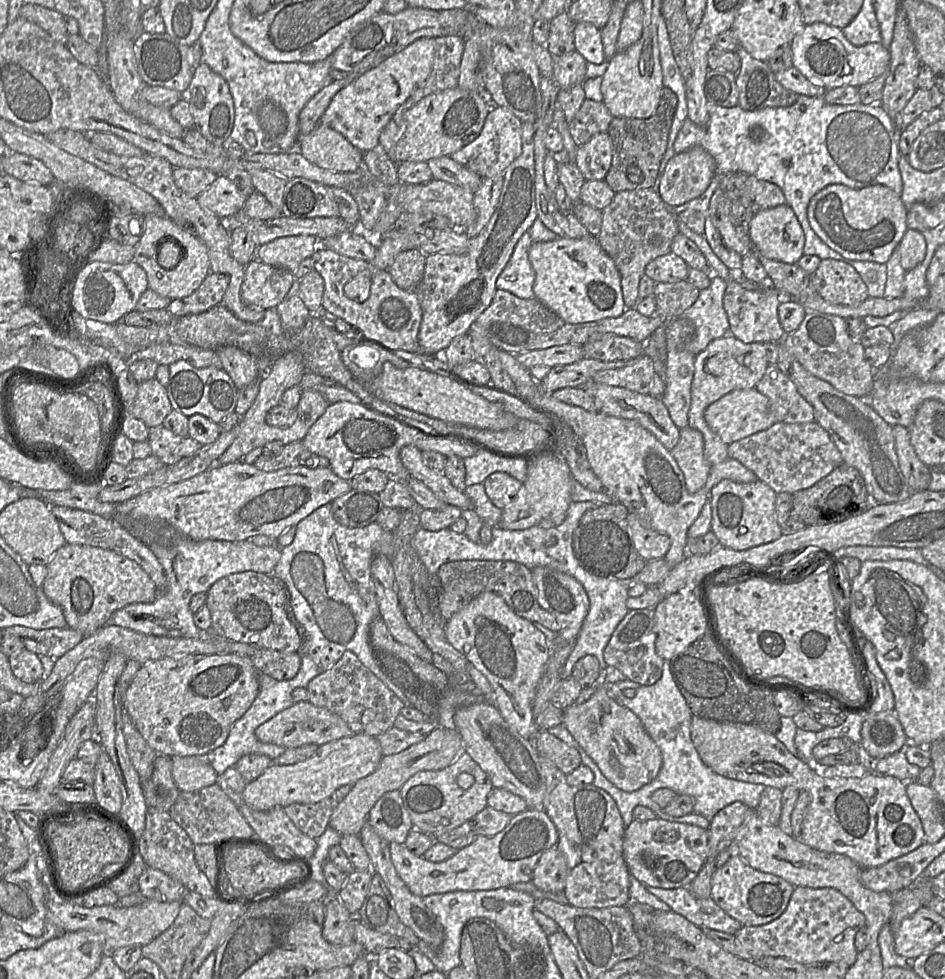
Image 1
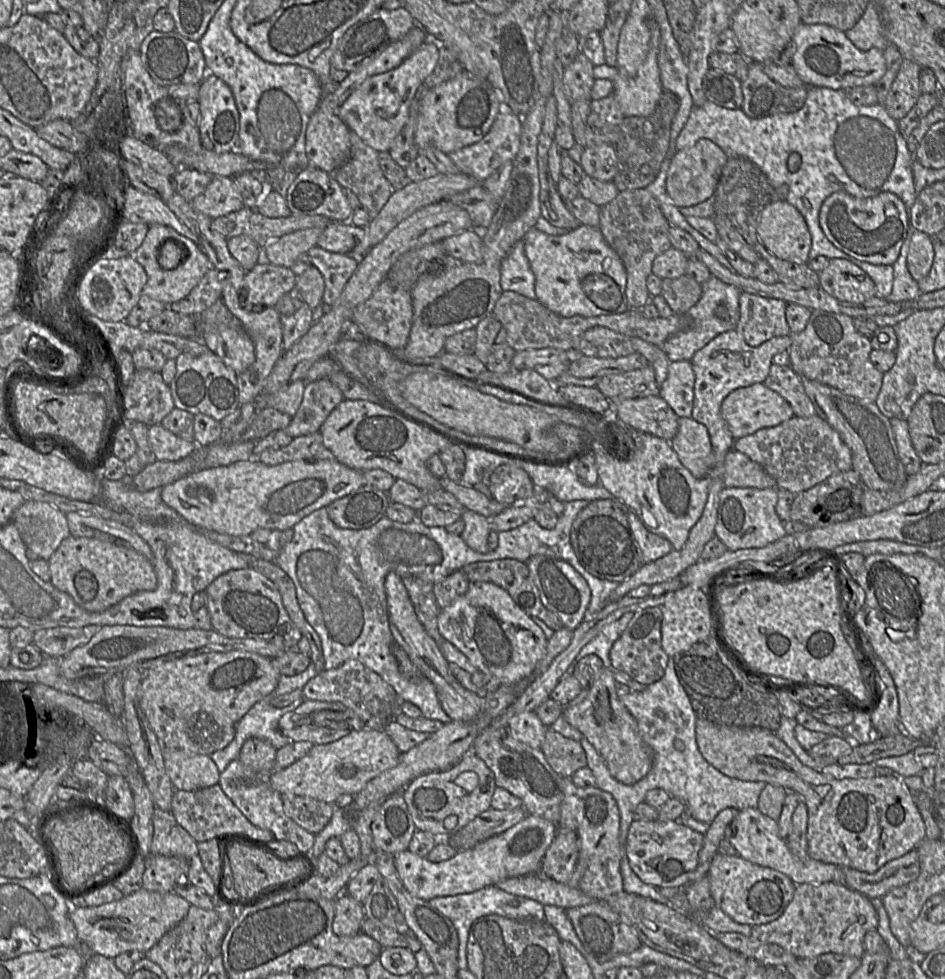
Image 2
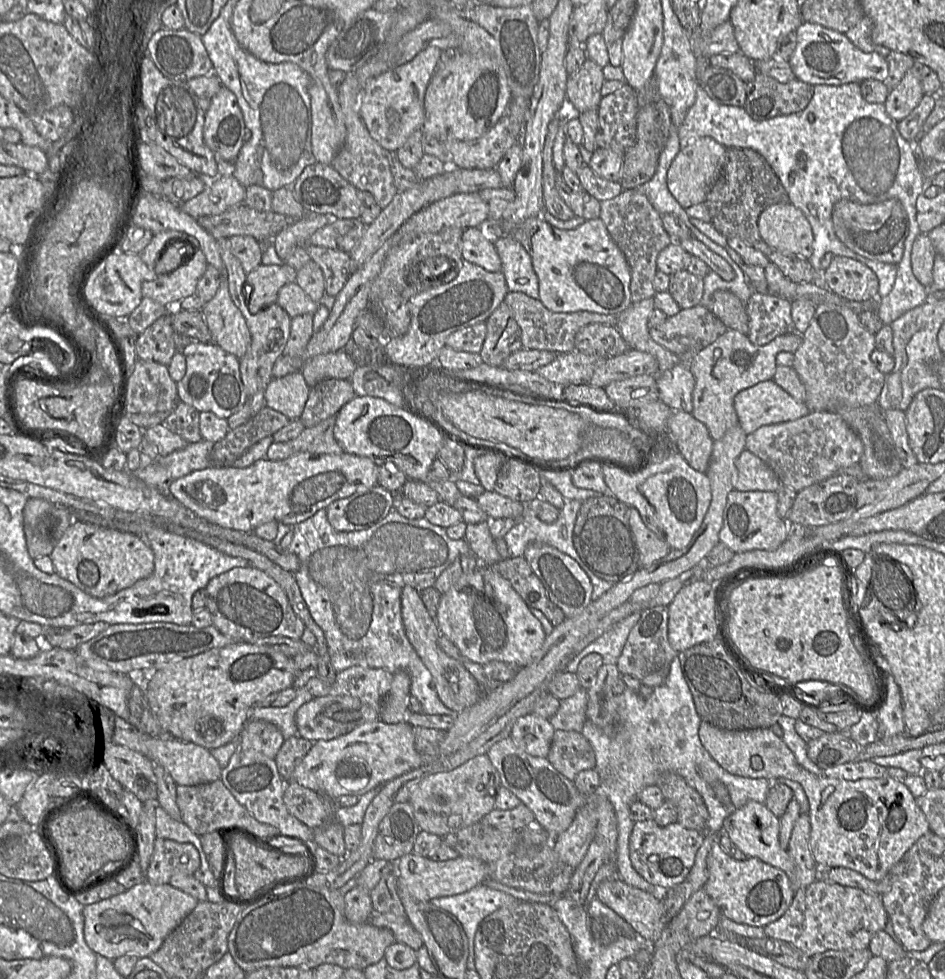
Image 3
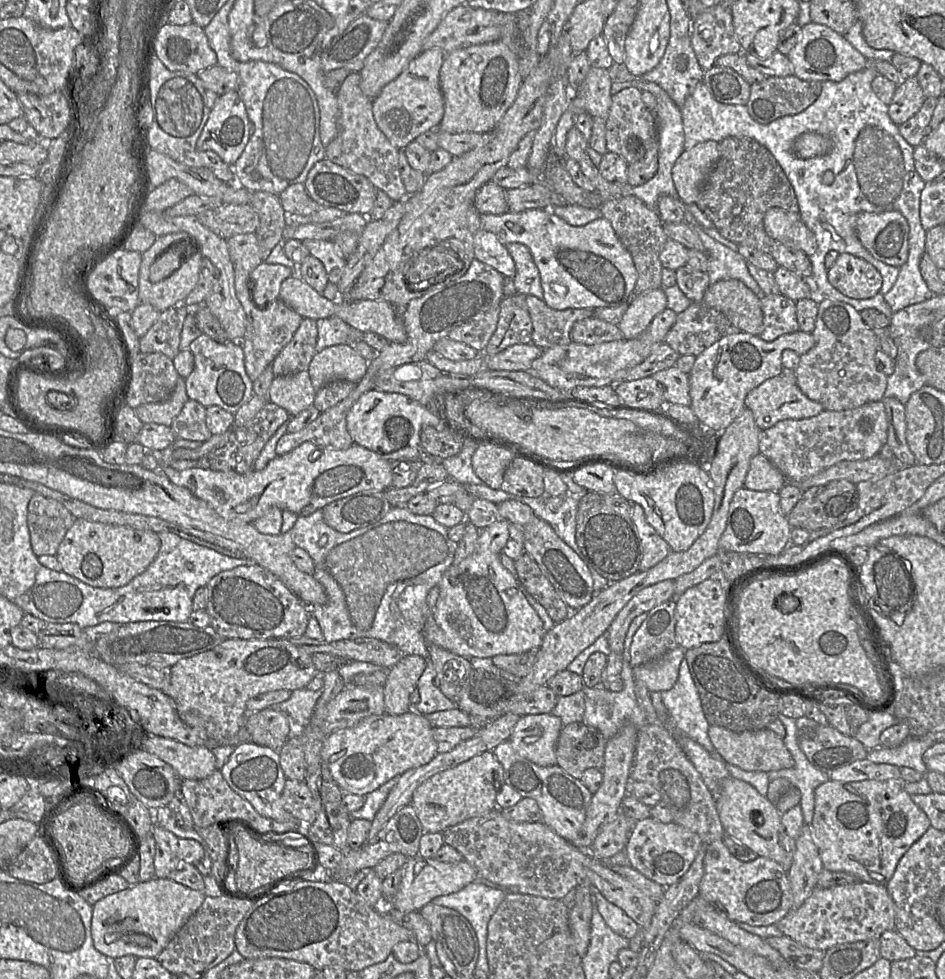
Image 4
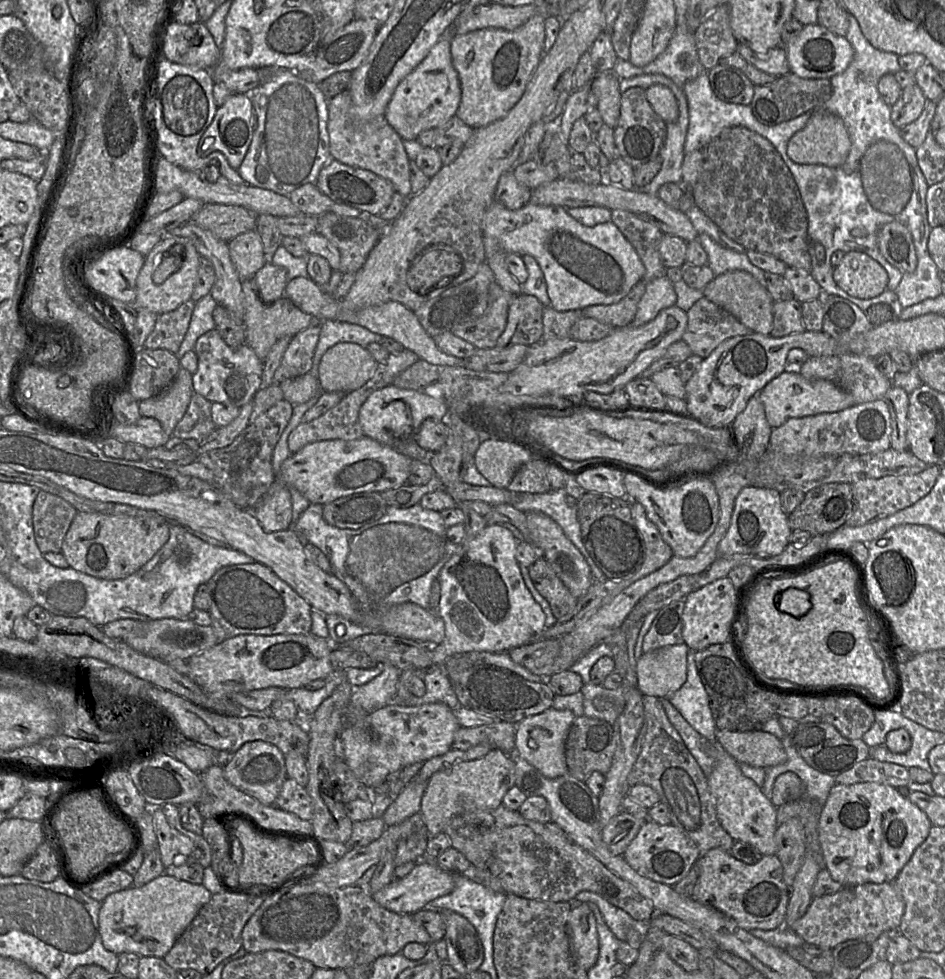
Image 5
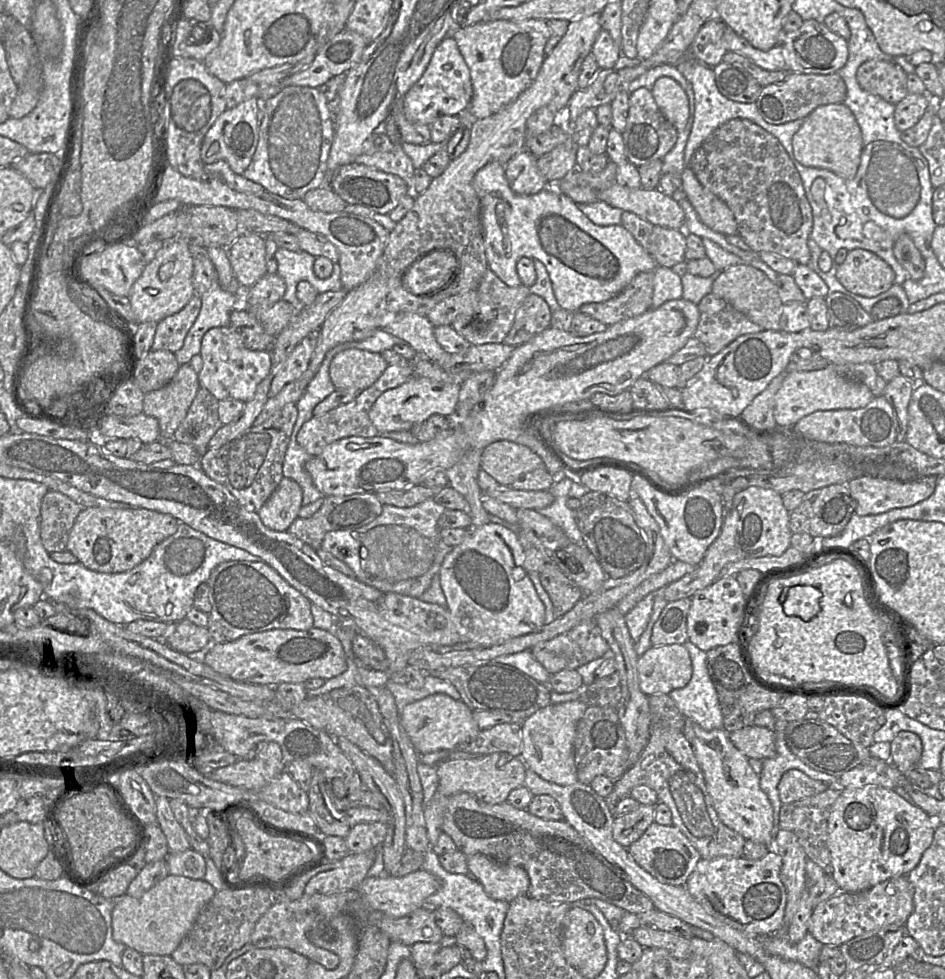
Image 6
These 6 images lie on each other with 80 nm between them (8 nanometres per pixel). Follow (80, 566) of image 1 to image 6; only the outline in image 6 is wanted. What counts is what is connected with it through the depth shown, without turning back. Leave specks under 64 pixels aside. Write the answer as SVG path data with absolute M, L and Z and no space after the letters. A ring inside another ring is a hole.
M138 507L129 508L83 508L71 528L66 551L71 552L83 566L100 573L120 573L131 570L144 561L154 547L174 534L181 522L169 514Z

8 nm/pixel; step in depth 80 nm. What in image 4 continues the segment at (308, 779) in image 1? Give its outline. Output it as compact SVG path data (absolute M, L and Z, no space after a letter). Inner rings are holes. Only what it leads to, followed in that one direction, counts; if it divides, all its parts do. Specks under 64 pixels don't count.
M413 710L401 715L371 715L351 728L328 735L321 758L343 793L366 796L392 778L427 764L438 754L433 728L426 715Z

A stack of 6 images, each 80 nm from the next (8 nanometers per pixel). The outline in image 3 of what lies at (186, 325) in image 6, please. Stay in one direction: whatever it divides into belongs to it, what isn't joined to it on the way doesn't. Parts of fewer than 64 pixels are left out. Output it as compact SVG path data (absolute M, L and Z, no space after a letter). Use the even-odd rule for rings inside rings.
M168 311L138 335L136 341L138 359L168 366L173 355L177 352L173 339L174 333L171 314Z

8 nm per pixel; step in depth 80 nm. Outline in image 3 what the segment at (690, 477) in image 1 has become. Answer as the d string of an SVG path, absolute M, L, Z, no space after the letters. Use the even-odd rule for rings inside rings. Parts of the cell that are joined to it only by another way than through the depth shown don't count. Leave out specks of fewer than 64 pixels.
M672 410L666 429L671 447L696 471L706 473L714 441L707 427L691 413Z

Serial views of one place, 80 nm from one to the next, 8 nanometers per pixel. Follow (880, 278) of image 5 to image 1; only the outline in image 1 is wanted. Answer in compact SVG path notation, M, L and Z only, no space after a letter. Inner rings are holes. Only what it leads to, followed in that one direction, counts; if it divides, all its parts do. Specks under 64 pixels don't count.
M821 260L813 274L813 283L815 292L833 304L854 306L869 297L867 286L859 273L843 261Z

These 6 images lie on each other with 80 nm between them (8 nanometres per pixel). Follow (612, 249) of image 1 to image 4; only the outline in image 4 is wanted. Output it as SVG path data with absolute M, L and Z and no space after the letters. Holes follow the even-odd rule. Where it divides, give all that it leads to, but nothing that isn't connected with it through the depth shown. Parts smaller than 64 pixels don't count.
M632 195L609 199L601 205L600 210L602 217L611 223L618 239L632 256L638 274L634 295L662 288L661 272L663 266L660 254L669 238L664 231L663 222L657 210L647 206L642 200Z

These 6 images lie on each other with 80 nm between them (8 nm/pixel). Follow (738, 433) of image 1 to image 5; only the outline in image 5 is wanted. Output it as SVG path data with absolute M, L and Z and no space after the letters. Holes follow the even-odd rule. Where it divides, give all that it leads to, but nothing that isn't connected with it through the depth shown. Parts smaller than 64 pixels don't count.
M785 370L759 392L765 416L771 428L776 428L791 418L801 418L821 413L838 412L855 405L854 398L828 380L807 380L798 370Z

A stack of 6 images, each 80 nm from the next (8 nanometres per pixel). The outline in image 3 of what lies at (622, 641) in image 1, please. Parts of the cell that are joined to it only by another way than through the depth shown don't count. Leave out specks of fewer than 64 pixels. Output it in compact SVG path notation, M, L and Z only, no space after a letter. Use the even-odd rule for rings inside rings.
M655 606L643 610L640 614L640 619L631 629L616 666L621 675L630 675L641 681L652 673L668 671L678 652L668 641L668 606Z

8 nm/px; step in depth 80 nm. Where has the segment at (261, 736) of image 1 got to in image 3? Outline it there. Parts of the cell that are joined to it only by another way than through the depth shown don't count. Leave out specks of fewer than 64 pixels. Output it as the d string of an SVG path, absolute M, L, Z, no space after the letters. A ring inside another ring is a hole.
M328 695L313 698L303 704L296 712L295 724L300 737L316 742L340 737L366 722L372 722L379 718L379 709L375 709L357 698L346 695Z

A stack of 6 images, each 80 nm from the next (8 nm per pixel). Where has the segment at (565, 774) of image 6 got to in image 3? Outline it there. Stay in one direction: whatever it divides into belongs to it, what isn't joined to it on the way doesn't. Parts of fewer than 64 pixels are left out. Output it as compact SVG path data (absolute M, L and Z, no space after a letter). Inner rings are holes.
M532 712L518 718L512 727L510 737L525 753L547 758L555 731L550 720Z

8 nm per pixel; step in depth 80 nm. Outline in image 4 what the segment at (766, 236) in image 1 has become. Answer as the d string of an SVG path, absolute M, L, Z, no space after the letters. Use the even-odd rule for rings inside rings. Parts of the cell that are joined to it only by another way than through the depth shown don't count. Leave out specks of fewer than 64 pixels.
M773 207L765 213L763 224L766 233L785 246L800 249L809 257L816 252L818 244L815 234L802 221L800 212Z

